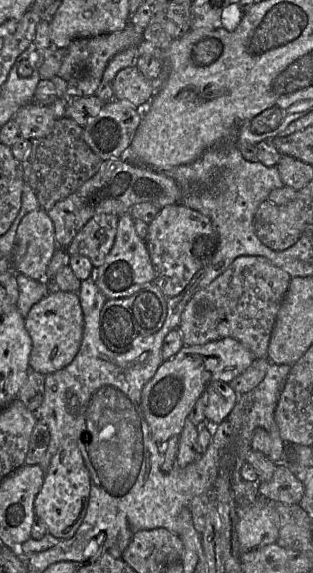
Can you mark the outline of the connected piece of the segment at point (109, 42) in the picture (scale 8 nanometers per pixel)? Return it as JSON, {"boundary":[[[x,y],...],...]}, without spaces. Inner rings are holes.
{"boundary":[[[132,23],[120,31],[111,34],[74,39],[66,49],[66,55],[58,73],[52,77],[58,97],[66,100],[94,95],[102,82],[102,77],[109,61],[118,53],[137,47],[143,40],[143,31]]]}

